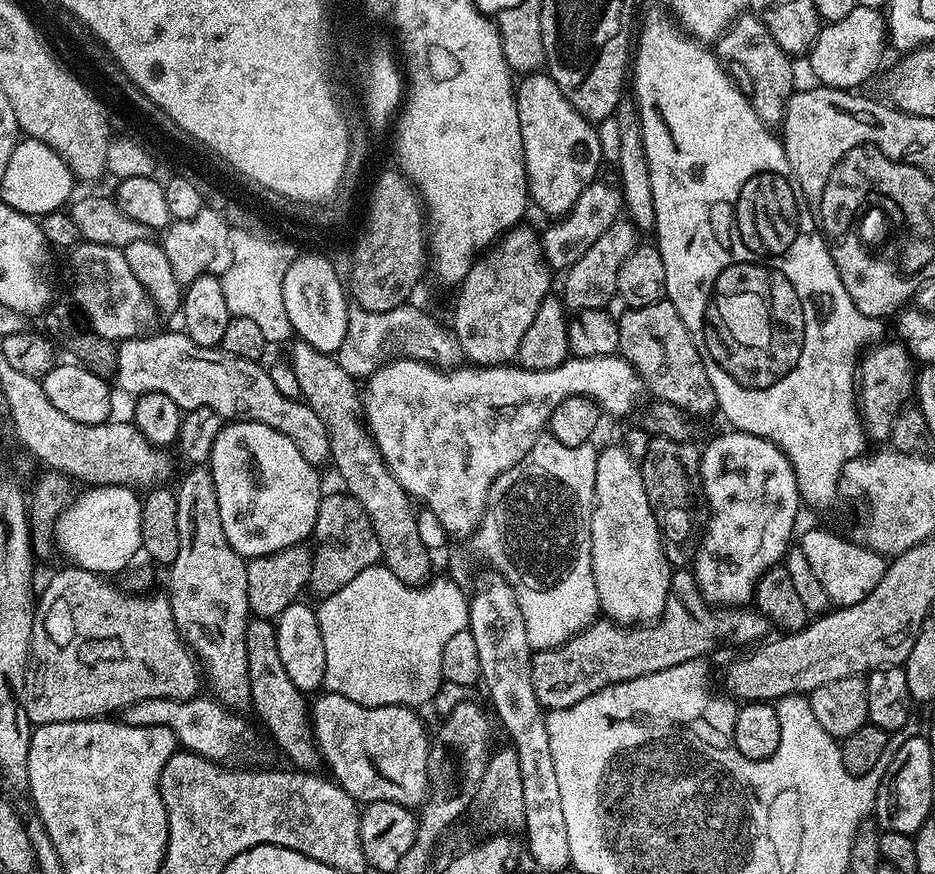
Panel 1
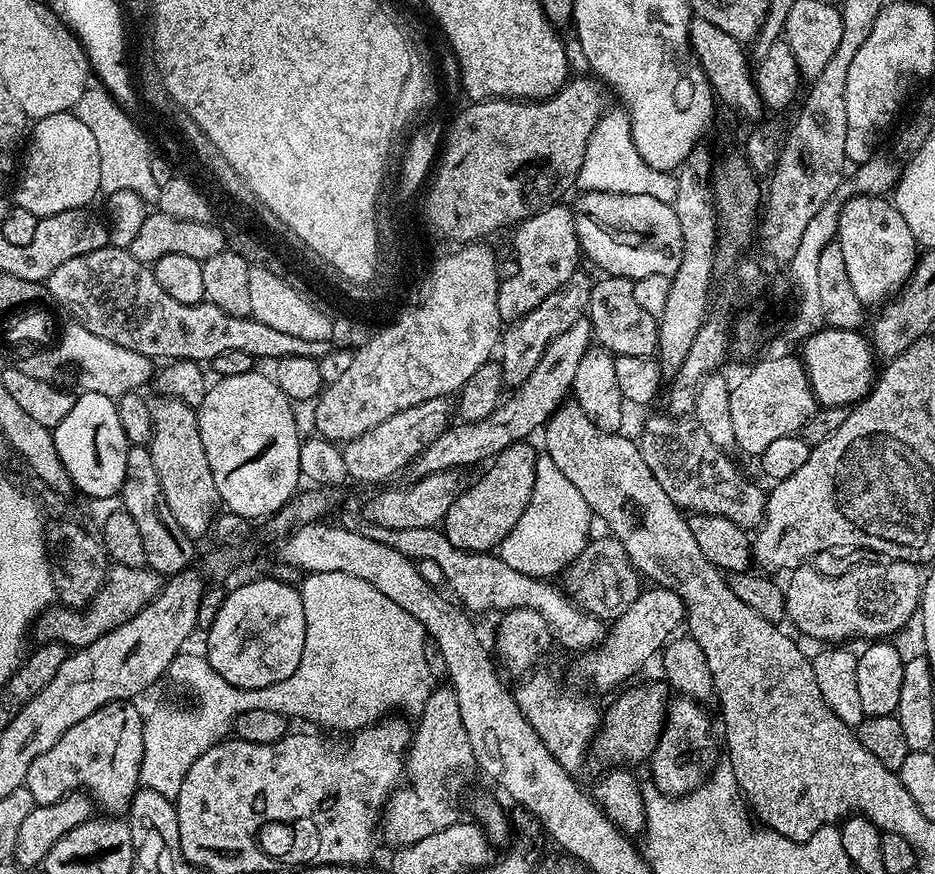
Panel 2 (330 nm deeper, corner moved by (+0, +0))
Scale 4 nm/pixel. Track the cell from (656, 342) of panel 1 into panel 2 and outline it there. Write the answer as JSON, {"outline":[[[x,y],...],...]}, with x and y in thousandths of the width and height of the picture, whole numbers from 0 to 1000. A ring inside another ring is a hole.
{"outline":[[[647,315],[633,326],[628,365],[633,368],[633,383],[636,392],[650,399],[659,407],[695,407],[703,402],[705,378],[703,363],[691,359],[678,341],[676,322],[668,316]]]}

